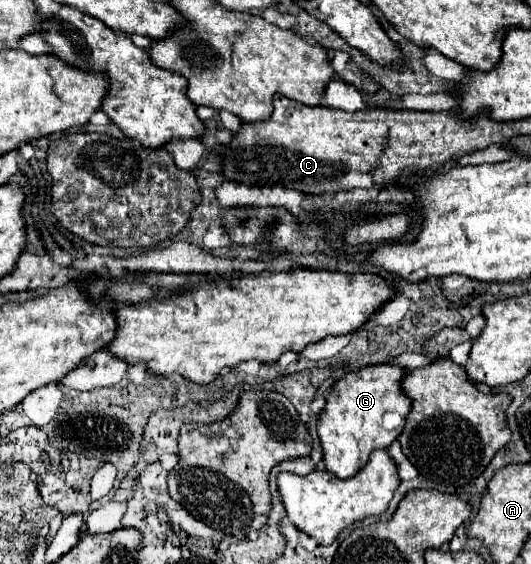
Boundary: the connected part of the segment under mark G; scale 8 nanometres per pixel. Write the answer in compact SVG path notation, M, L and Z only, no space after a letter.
M370 365L350 371L334 385L324 411L318 415L322 459L332 475L340 479L356 475L374 449L386 449L402 433L410 411L410 399L400 387L404 373L404 369L392 365Z

